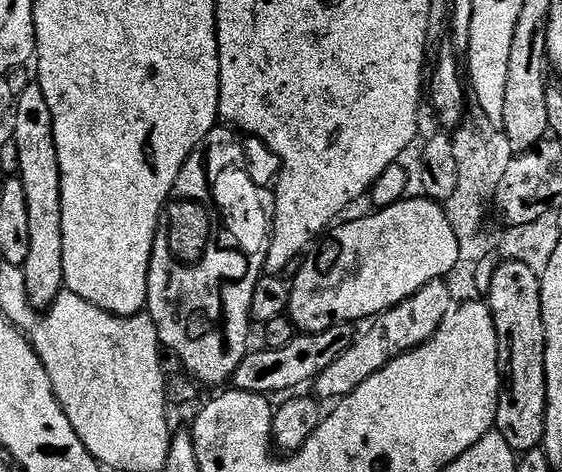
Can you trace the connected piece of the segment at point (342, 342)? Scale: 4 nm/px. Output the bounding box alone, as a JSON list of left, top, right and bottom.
[231,324,355,396]

